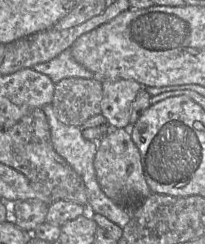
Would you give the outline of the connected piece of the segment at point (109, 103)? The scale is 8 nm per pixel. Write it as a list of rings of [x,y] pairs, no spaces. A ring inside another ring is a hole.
[[[134,80],[103,81],[101,114],[116,129],[130,124],[131,106],[143,86]]]

